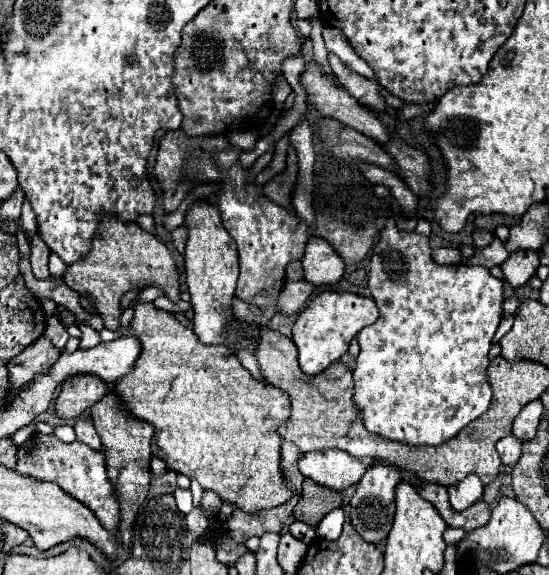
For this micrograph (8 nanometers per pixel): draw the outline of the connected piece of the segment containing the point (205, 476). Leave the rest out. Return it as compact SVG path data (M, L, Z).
M137 304L135 306L135 316L129 324L135 332L135 336L141 340L141 346L143 346L143 354L139 356L139 360L135 362L133 366L133 372L129 372L127 376L123 376L119 382L115 382L115 390L117 394L121 396L123 404L133 412L133 416L137 416L139 420L145 420L149 424L153 424L155 428L155 436L151 442L151 451L153 456L165 460L167 468L169 470L175 470L175 472L181 472L189 478L195 478L199 480L201 486L217 492L225 502L231 502L231 504L237 504L241 510L245 512L257 512L261 508L273 508L277 504L283 504L285 500L289 500L291 496L291 490L283 484L283 478L281 478L281 468L279 468L279 450L281 450L281 438L277 434L277 426L283 424L287 418L289 418L289 394L285 390L279 390L275 386L263 386L261 380L255 380L251 376L249 370L245 370L241 366L241 362L237 360L237 356L225 346L225 344L201 344L199 338L193 334L191 328L185 328L171 312L165 312L165 310L157 310L153 304Z

